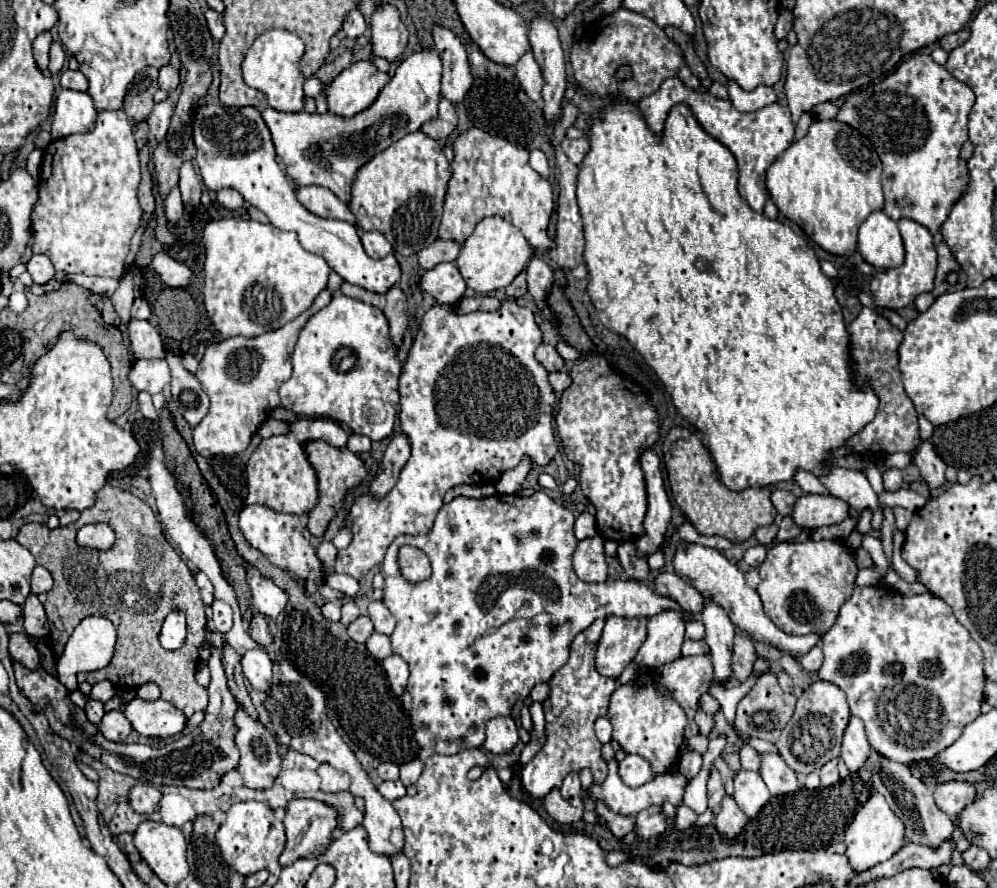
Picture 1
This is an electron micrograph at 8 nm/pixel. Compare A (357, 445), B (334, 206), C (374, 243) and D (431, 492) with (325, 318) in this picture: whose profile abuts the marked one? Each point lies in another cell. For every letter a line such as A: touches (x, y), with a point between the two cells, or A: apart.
A: touches (364, 435)
B: apart
C: apart
D: touches (398, 391)

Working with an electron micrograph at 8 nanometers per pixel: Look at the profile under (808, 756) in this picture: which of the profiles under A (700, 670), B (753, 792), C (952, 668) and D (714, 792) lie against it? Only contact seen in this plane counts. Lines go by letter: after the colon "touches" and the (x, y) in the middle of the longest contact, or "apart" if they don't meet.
A: apart
B: apart
C: touches (839, 688)
D: apart

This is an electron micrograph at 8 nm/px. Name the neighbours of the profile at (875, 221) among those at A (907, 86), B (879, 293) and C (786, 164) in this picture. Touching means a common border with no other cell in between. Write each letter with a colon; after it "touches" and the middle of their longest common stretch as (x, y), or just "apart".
A: touches (888, 215)
B: touches (903, 246)
C: touches (860, 226)

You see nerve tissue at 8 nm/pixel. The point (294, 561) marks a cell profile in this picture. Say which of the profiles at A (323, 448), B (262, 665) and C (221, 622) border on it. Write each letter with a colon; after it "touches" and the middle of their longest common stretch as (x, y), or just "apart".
A: touches (306, 525)
B: apart
C: apart

